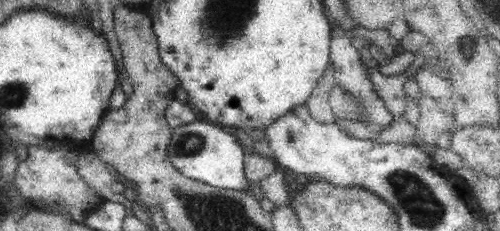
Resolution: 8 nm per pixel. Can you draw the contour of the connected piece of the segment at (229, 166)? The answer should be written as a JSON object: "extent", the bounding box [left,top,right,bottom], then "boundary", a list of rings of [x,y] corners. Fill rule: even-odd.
{"extent":[165,119,250,191],"boundary":[[[200,119],[173,128],[165,151],[170,165],[190,180],[222,190],[244,191],[250,186],[244,180],[245,151],[230,133],[218,125]]]}

